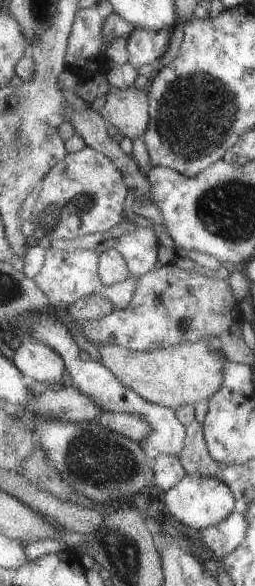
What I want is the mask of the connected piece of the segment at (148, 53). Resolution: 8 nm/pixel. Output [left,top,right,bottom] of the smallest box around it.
[128,28,172,71]

